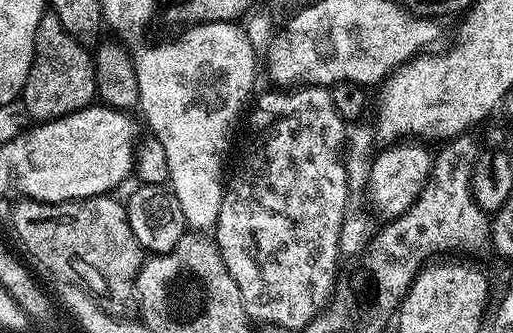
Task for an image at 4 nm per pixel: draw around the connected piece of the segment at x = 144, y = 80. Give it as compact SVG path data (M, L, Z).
M228 20L197 22L192 26L186 27L189 29L182 36L177 36L174 40L167 41L166 44L153 44L150 48L143 49L141 53L138 54L137 52L135 56L139 82L139 112L145 115L145 120L149 123L151 136L163 144L163 151L166 154L167 160L167 170L169 171L168 187L175 194L175 198L179 198L179 206L183 206L183 218L185 219L186 225L193 230L209 230L217 223L226 185L227 162L225 166L225 151L229 148L229 131L232 130L233 123L237 120L237 115L241 111L243 111L242 113L246 111L247 105L250 103L249 95L253 92L253 83L257 80L259 56L253 53L255 44L249 40L246 29L242 25L239 25L240 23L230 22Z

